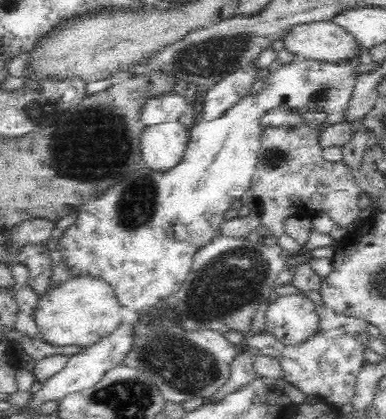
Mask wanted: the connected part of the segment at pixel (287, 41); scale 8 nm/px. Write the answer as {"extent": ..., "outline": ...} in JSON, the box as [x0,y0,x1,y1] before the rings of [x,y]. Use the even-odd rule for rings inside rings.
{"extent":[282,21,357,61],"outline":[[[329,21],[293,25],[282,36],[283,49],[299,58],[340,61],[357,56],[357,40]]]}

